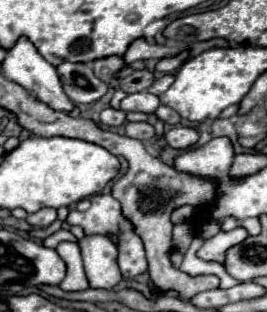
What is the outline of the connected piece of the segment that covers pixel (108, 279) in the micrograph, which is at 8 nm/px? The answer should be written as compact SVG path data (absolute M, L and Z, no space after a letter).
M87 235L79 241L85 273L93 289L113 289L121 279L117 247L105 235Z

